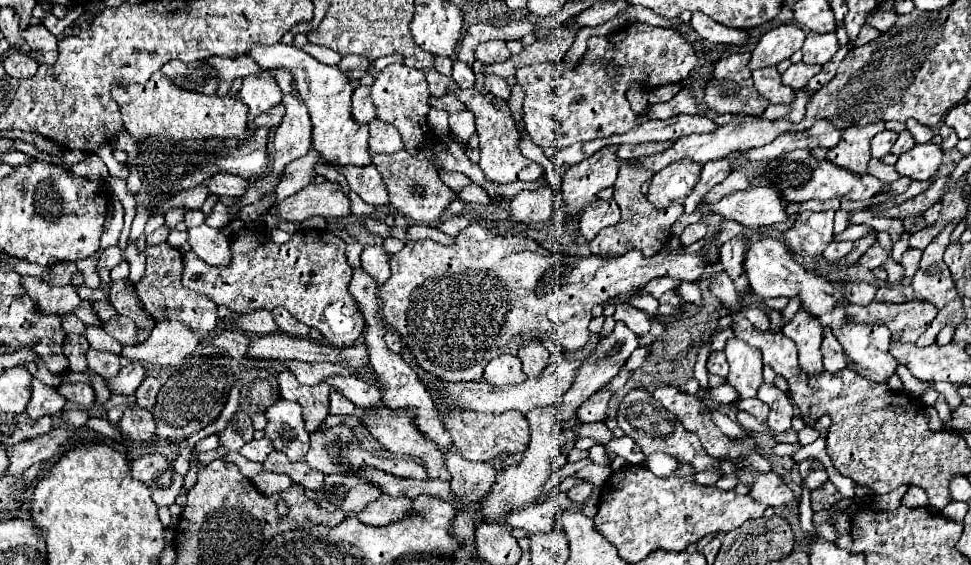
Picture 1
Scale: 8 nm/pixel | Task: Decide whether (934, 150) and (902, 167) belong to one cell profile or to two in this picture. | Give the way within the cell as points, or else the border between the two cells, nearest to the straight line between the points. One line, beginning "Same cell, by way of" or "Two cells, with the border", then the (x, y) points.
Same cell, by way of (925, 161)

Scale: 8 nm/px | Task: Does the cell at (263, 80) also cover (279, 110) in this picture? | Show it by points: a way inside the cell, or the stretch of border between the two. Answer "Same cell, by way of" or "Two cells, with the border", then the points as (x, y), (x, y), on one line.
Two cells, with the border (256, 128), (256, 125), (253, 123), (255, 117), (266, 113), (275, 105), (282, 104)

